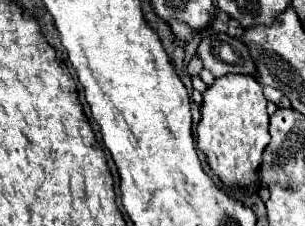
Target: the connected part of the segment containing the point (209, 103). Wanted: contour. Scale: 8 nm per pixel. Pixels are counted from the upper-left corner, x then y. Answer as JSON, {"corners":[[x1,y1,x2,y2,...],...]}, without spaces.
{"corners":[[225,74,205,90,201,104,201,120,197,126,197,146,207,156,213,172,227,186,241,186,257,190,255,176,261,164,261,154,269,144,269,114,263,86,249,74]]}

